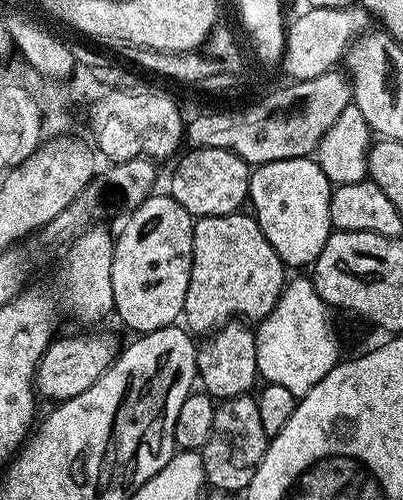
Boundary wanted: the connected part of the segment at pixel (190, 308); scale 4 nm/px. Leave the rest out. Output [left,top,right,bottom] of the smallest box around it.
[182,213,288,335]

